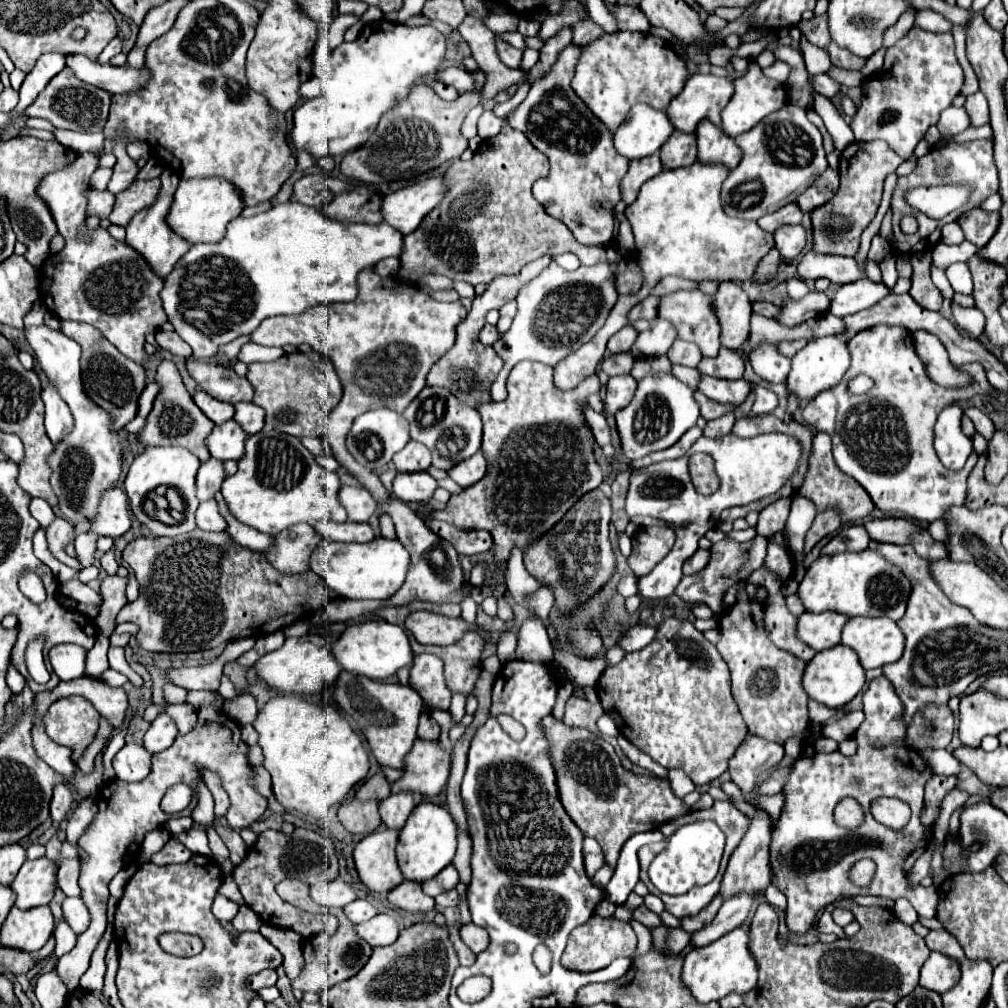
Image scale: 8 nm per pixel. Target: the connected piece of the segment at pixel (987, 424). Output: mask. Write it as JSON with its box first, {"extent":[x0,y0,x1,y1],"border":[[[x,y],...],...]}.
{"extent":[964,407,994,439],"border":[[[968,407],[964,413],[972,419],[976,431],[978,431],[980,435],[984,435],[986,439],[992,437],[992,433],[994,433],[994,423],[992,423],[992,419],[990,419],[986,413],[982,413],[978,407]]]}

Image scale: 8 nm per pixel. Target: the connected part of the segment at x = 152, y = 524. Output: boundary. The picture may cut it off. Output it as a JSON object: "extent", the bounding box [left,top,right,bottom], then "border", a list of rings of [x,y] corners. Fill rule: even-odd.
{"extent":[124,447,200,537],"border":[[[146,447],[136,459],[134,463],[130,465],[128,469],[128,475],[126,475],[126,481],[124,481],[124,489],[126,489],[126,495],[130,499],[130,509],[134,513],[134,517],[146,525],[154,535],[158,537],[176,537],[176,535],[182,535],[182,533],[188,533],[188,531],[194,531],[196,529],[196,521],[194,521],[194,511],[198,507],[198,499],[196,499],[196,473],[198,473],[198,467],[200,467],[200,459],[182,449],[182,447]],[[158,485],[170,485],[170,487],[176,487],[186,503],[186,511],[184,511],[184,521],[178,523],[178,525],[166,525],[154,517],[150,517],[146,511],[144,511],[144,501],[148,497],[148,493],[152,493]]]}

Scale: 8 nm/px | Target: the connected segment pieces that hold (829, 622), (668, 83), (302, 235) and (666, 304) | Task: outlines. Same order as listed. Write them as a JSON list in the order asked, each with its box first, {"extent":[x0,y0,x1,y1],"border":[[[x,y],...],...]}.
[{"extent":[798,611,848,651],"border":[[[836,611],[824,613],[802,613],[798,617],[798,637],[816,651],[836,647],[842,639],[842,627],[848,617]]]},{"extent":[572,31,688,131],"border":[[[620,31],[616,35],[602,35],[582,47],[572,77],[572,89],[598,119],[616,131],[638,101],[664,111],[682,91],[686,79],[688,71],[684,61],[666,41],[650,33]]]},{"extent":[160,201,402,359],"border":[[[286,201],[254,217],[236,217],[228,223],[228,233],[218,243],[194,245],[166,277],[160,293],[168,321],[176,333],[192,347],[194,359],[210,359],[220,345],[240,335],[250,335],[266,317],[298,315],[318,303],[346,303],[358,295],[358,273],[372,269],[386,257],[402,253],[402,233],[388,223],[342,223],[322,215],[316,207]]]},{"extent":[658,291,720,357],"border":[[[678,291],[678,293],[672,293],[672,295],[664,295],[664,297],[660,297],[658,315],[674,323],[680,339],[698,343],[704,357],[718,355],[720,323],[718,323],[718,315],[714,311],[714,297],[712,295],[706,295],[702,291]]]}]

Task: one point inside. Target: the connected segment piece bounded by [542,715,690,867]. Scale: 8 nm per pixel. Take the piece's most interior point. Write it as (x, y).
(607, 802)

